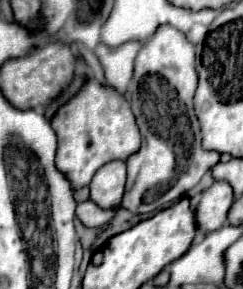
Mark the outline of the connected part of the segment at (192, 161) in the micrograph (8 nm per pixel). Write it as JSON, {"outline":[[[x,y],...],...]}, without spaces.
{"outline":[[[161,26],[153,38],[141,48],[135,58],[135,74],[129,84],[131,92],[131,110],[137,118],[137,126],[141,132],[141,148],[137,154],[131,154],[127,160],[127,184],[123,196],[123,208],[133,214],[145,214],[161,210],[165,204],[179,200],[189,188],[193,188],[201,176],[211,170],[219,162],[219,152],[201,148],[201,132],[199,122],[193,112],[193,94],[197,88],[197,72],[195,72],[195,48],[185,38],[183,32]]]}

